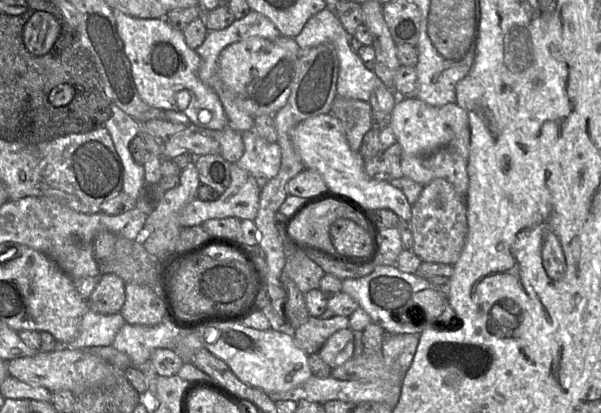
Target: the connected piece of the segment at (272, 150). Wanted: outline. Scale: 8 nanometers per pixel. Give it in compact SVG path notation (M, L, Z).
M253 130L241 133L244 152L236 165L252 174L260 189L273 177L281 166L281 149L277 142L268 142Z

